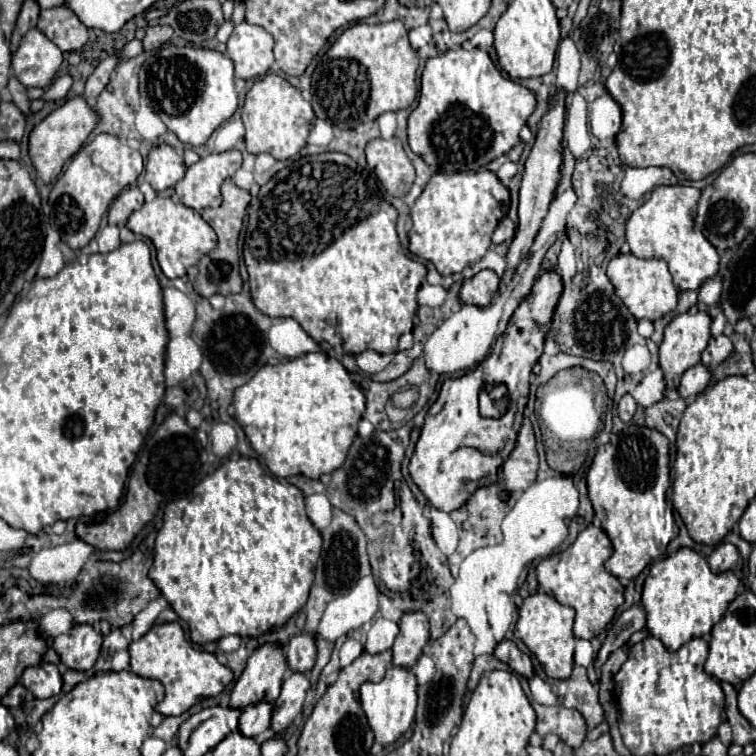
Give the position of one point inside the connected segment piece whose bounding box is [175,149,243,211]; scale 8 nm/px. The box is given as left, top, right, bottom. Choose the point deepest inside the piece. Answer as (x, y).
(199, 188)

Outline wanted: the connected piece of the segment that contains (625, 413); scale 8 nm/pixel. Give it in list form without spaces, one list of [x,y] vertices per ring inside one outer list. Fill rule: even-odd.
[[[623,395],[623,399],[621,399],[621,401],[619,401],[619,405],[617,405],[617,411],[619,411],[621,421],[629,423],[629,421],[631,421],[631,417],[633,417],[633,413],[635,413],[635,409],[637,409],[635,399],[633,399],[631,395]]]

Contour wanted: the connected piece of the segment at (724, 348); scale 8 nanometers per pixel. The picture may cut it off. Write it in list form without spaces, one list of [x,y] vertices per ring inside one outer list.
[[[719,335],[719,337],[711,337],[709,339],[709,345],[705,347],[703,351],[703,357],[701,357],[701,363],[707,365],[709,369],[715,369],[721,361],[725,361],[731,353],[733,345],[731,345],[731,339],[725,337],[725,335]]]

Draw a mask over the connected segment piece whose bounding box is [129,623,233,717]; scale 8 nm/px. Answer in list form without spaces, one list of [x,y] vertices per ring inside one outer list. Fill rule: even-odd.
[[[179,623],[153,625],[139,641],[133,641],[129,645],[129,653],[131,653],[131,671],[135,675],[157,679],[163,683],[165,699],[157,705],[157,711],[165,717],[185,713],[199,699],[219,695],[233,681],[233,671],[221,665],[213,653],[193,649]]]

